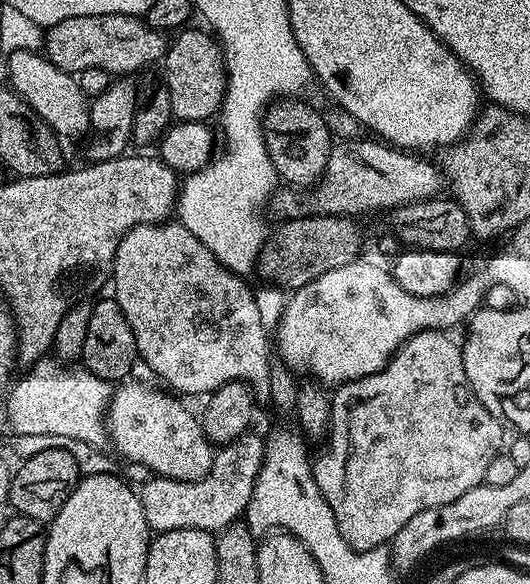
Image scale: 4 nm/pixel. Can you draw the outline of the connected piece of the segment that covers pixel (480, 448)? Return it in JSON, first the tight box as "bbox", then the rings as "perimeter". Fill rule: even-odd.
{"bbox":[312,331,502,553],"perimeter":[[[426,331],[415,334],[394,354],[383,368],[365,378],[359,378],[357,381],[347,382],[336,390],[337,393],[331,397],[332,408],[335,412],[332,414],[331,432],[328,434],[329,450],[321,458],[312,462],[313,477],[324,494],[331,494],[331,502],[334,509],[335,523],[343,539],[346,540],[355,551],[366,553],[369,549],[380,549],[388,546],[392,538],[402,530],[403,525],[409,519],[414,518],[421,511],[427,511],[428,508],[439,507],[441,504],[451,503],[452,500],[459,499],[461,495],[466,495],[467,491],[475,486],[482,484],[487,475],[487,466],[495,455],[502,452],[501,429],[502,422],[496,417],[492,417],[479,403],[477,396],[471,391],[467,383],[467,371],[463,371],[463,355],[461,354],[461,345],[453,342],[449,335],[441,331]]]}

